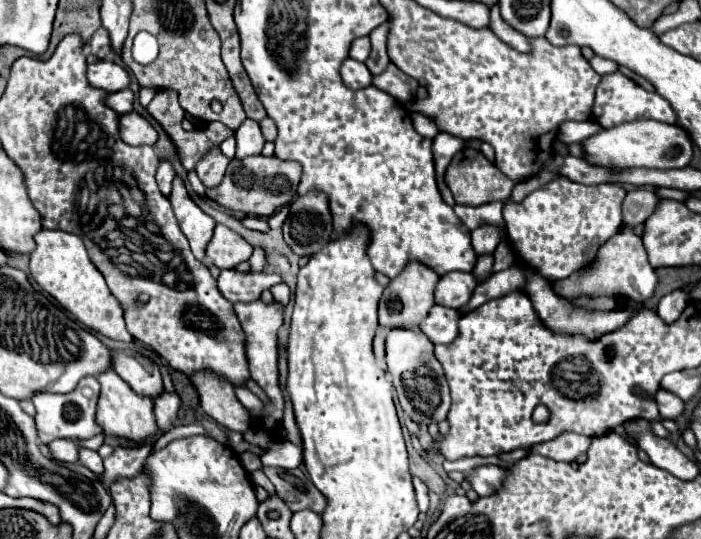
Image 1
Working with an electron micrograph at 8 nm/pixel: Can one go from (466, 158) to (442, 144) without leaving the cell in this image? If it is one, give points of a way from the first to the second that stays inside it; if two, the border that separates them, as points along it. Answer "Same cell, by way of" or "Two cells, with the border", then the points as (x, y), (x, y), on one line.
Two cells, with the border (455, 204), (452, 191), (448, 188), (445, 181), (445, 173), (450, 162), (452, 162), (452, 158), (462, 148), (467, 146)

